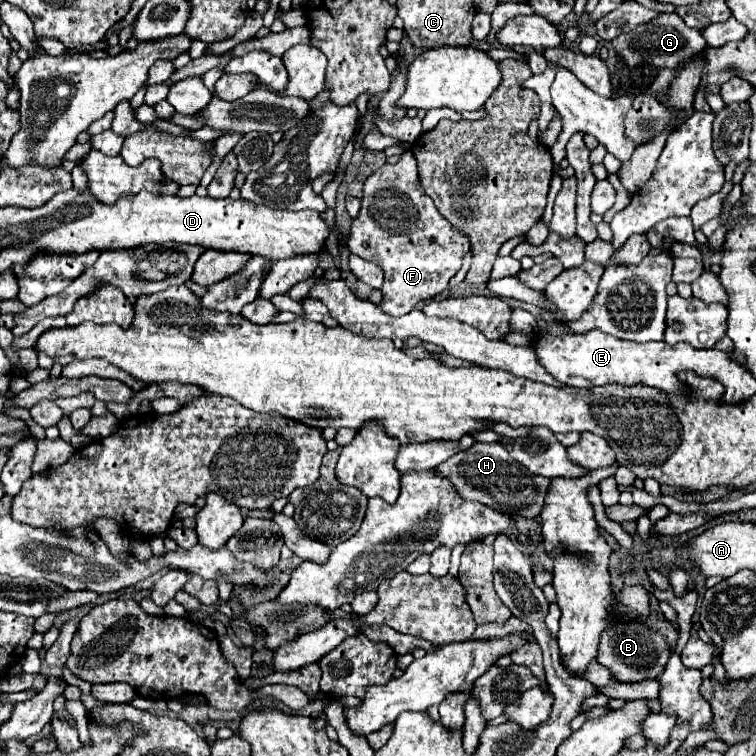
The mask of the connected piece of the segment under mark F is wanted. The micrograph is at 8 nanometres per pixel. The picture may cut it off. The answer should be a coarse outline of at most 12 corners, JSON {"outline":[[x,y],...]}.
{"outline":[[408,150],[364,182],[352,254],[388,316],[448,288],[470,240]]}

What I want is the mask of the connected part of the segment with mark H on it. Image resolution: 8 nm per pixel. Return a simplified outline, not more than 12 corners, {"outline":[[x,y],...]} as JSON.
{"outline":[[494,442],[436,468],[466,500],[536,518],[550,480]]}

